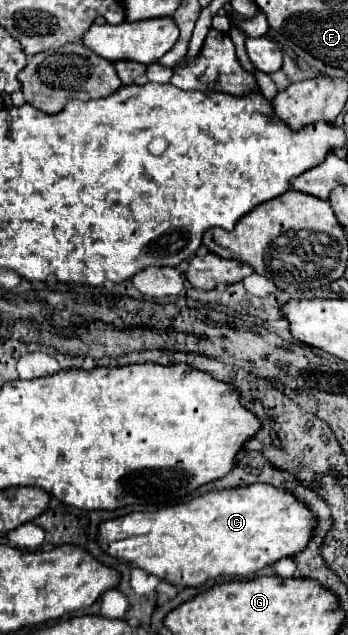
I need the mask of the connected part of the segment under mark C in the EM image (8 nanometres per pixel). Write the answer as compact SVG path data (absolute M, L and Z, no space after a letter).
M250 484L236 490L214 490L200 498L192 498L186 504L170 506L156 512L132 512L124 518L108 520L100 524L98 544L114 558L122 558L132 566L138 566L160 580L178 586L200 586L216 578L244 578L258 570L276 564L282 558L290 558L302 552L314 536L318 526L316 514L306 502L300 502L292 492L270 484Z

